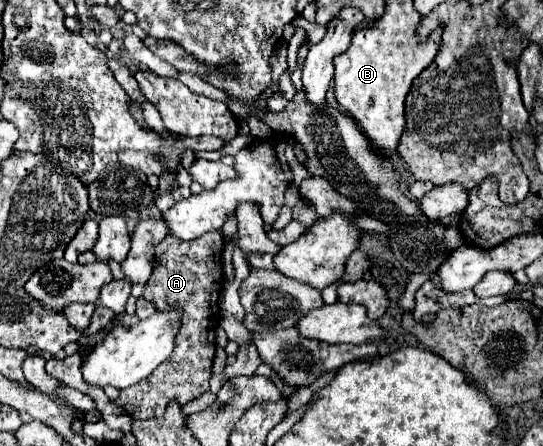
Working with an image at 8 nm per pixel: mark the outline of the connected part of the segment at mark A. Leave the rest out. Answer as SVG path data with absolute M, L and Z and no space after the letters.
M208 232L196 240L180 240L176 236L168 236L156 246L156 266L146 284L144 300L156 304L156 308L160 310L168 306L180 306L182 330L176 336L176 348L172 352L172 358L162 362L144 382L124 388L114 400L114 404L132 418L156 418L164 412L170 400L186 404L208 390L212 358L216 352L214 326L218 326L220 322L218 298L224 284L222 246L224 236L220 232Z

